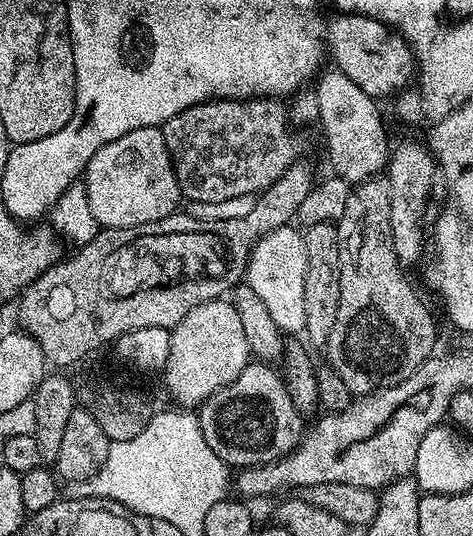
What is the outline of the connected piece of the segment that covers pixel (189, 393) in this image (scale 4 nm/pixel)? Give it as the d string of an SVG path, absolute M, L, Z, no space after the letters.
M228 299L203 302L187 318L180 320L169 334L169 353L163 369L165 388L178 400L178 405L200 406L215 390L235 382L251 362L243 322Z

